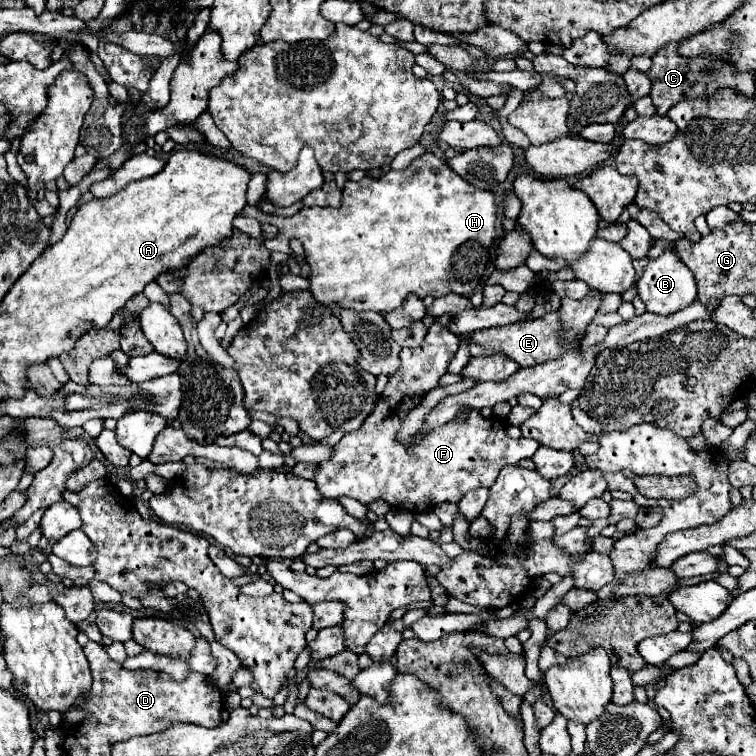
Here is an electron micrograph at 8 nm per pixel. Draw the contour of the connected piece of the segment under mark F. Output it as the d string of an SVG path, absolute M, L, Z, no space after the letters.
M433 324L423 340L421 346L417 348L403 348L401 350L401 370L389 378L389 384L377 402L373 414L365 420L365 424L351 434L345 434L343 440L335 446L335 454L329 462L323 462L319 472L315 474L315 484L321 496L325 498L341 498L341 496L351 496L359 500L361 504L369 504L375 500L385 500L389 506L399 508L399 510L409 510L413 514L425 512L433 508L435 504L441 502L459 502L469 490L473 488L491 488L497 480L497 474L501 468L509 464L519 464L523 458L531 458L539 444L529 438L519 438L513 440L505 432L505 420L499 418L499 422L491 422L491 418L481 418L477 410L467 410L459 418L447 422L441 428L435 428L427 438L423 438L419 444L397 444L395 434L405 420L405 416L413 408L413 398L429 392L439 384L439 378L447 372L449 362L453 360L455 352L459 348L459 338L449 332L449 328L441 324Z

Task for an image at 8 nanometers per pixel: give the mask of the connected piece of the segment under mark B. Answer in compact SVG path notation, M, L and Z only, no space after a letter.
M669 250L647 264L641 280L637 282L637 290L645 308L661 316L669 316L669 312L675 312L677 308L685 308L685 304L691 304L697 298L697 284L691 270L679 260L675 252Z

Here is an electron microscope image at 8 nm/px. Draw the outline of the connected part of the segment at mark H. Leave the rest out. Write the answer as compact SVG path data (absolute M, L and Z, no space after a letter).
M427 152L423 156L419 156L417 160L411 162L409 168L401 170L401 172L393 172L389 170L387 174L383 174L379 180L375 178L361 178L359 182L347 182L345 184L347 188L343 190L343 200L341 200L341 206L339 208L319 208L319 206L313 206L313 208L303 208L299 210L295 216L291 218L281 218L277 216L275 224L279 228L279 232L285 232L287 238L299 238L303 242L303 248L305 248L305 262L309 264L311 268L311 274L309 274L309 290L315 298L315 302L319 306L325 308L327 314L331 316L339 316L337 310L357 310L357 312L363 312L363 310L375 310L379 314L387 314L387 312L393 312L395 308L401 306L401 302L405 300L405 296L409 292L417 294L419 298L425 298L425 296L433 296L433 298L439 298L439 296L445 296L449 292L455 292L455 294L461 294L461 296L469 296L473 294L473 290L479 286L481 282L481 276L483 276L483 270L487 266L487 260L489 260L489 252L491 252L491 244L497 236L497 228L495 228L495 218L497 218L497 206L495 206L495 196L491 192L485 192L485 190L477 190L473 188L469 182L465 182L461 176L457 176L441 158L437 158L435 154Z

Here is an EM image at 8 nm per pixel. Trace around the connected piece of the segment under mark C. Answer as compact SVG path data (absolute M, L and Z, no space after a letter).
M667 44L653 56L653 64L647 70L647 76L651 80L651 100L657 110L657 114L665 114L673 104L685 100L685 98L695 98L695 96L711 96L717 88L735 88L745 96L755 94L755 76L753 72L747 74L737 74L733 72L731 64L719 58L683 58L677 54L679 44Z

